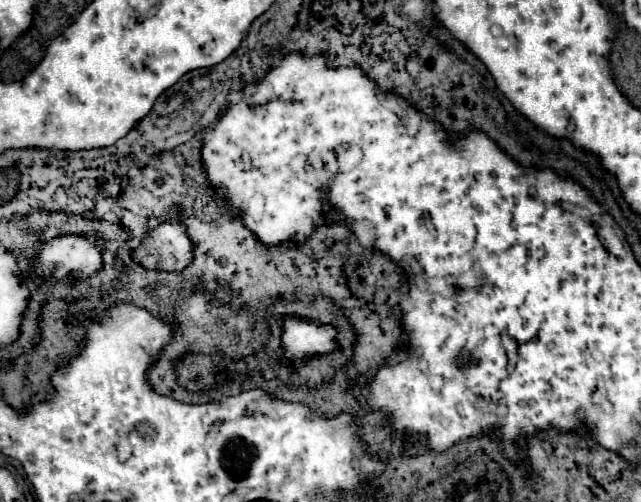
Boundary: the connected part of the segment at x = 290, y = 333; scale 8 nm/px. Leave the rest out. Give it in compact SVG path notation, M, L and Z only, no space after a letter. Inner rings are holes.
M282 314L280 320L282 356L278 364L296 368L302 362L310 362L314 356L328 356L336 350L336 326L298 314Z

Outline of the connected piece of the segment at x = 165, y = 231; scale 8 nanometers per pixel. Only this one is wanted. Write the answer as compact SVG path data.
M160 224L136 254L138 262L156 270L182 270L192 258L192 242L180 224Z

